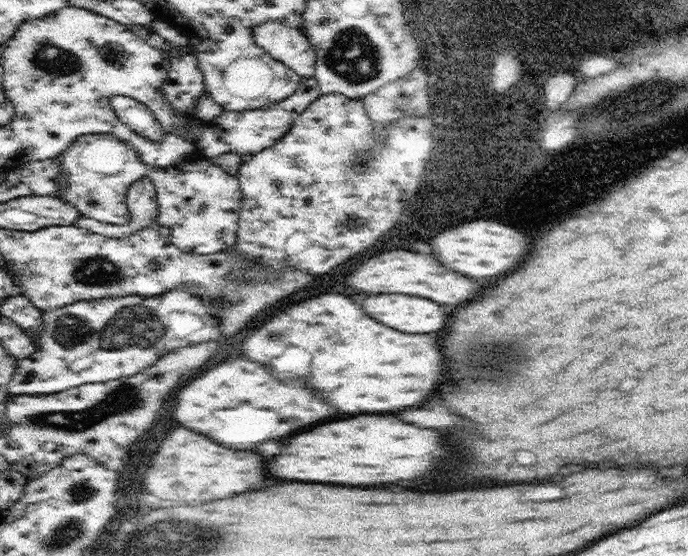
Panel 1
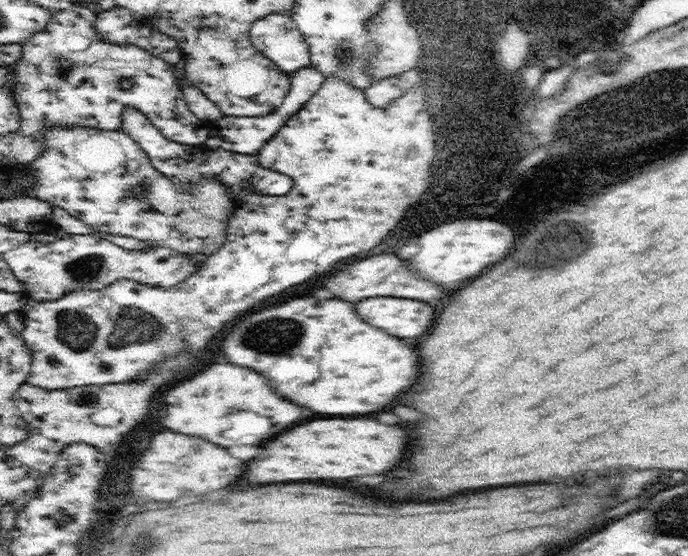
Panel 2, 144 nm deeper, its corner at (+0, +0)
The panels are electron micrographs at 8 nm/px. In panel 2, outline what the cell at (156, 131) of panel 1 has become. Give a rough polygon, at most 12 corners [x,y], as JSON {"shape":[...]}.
{"shape":[[123,110],[121,132],[181,186],[215,178],[241,198],[285,196],[293,180],[257,154],[183,146],[145,114]]}

